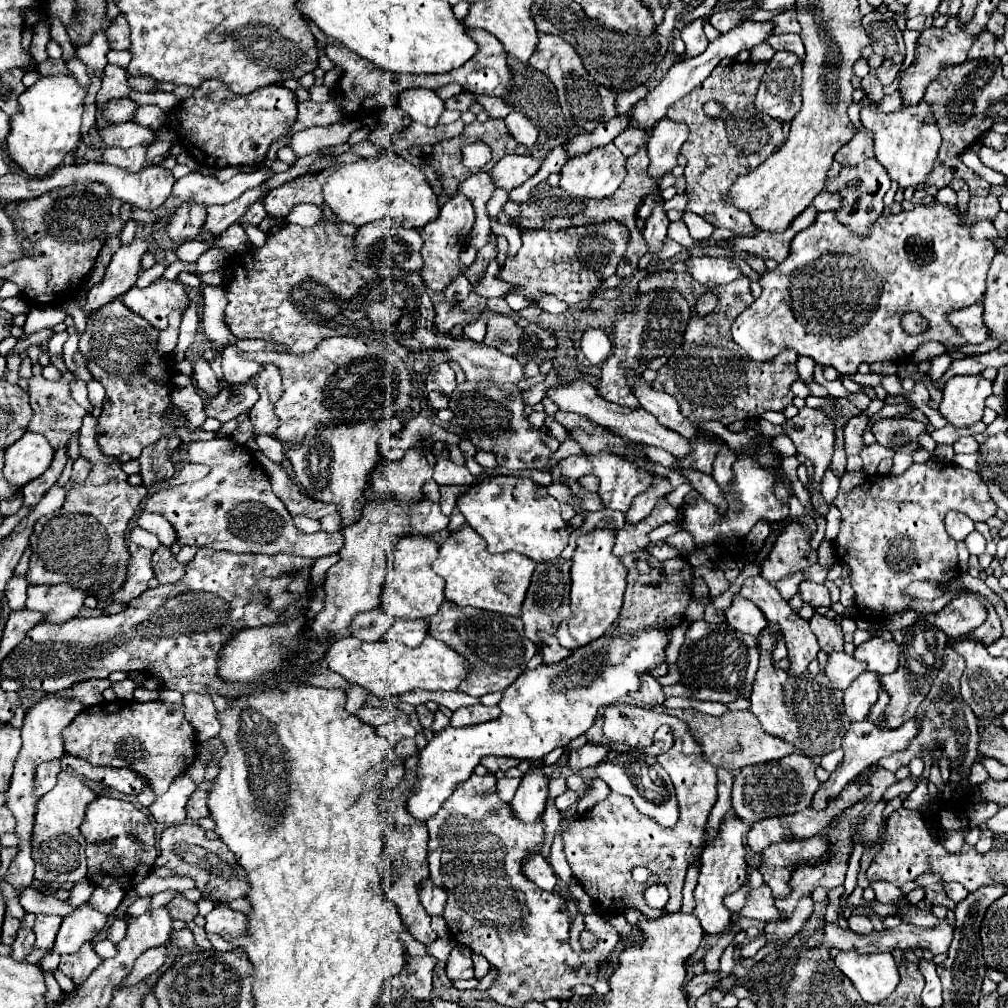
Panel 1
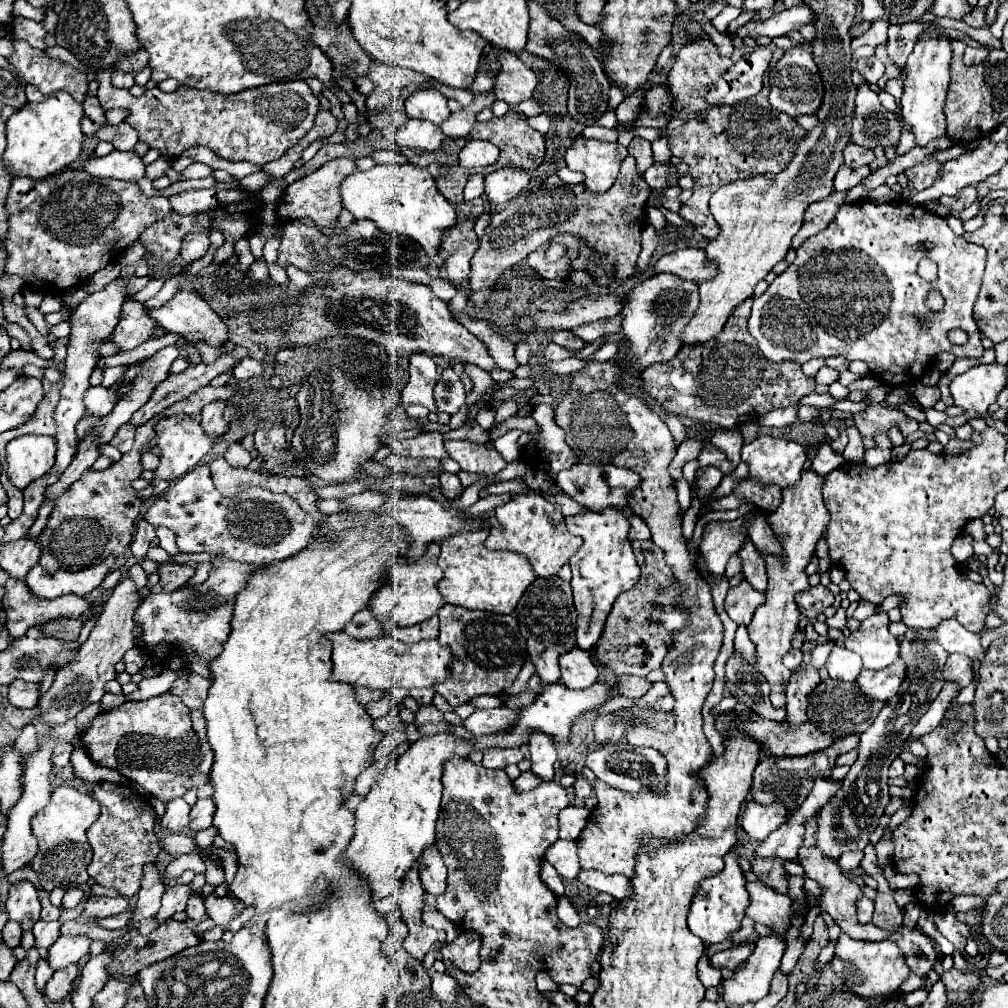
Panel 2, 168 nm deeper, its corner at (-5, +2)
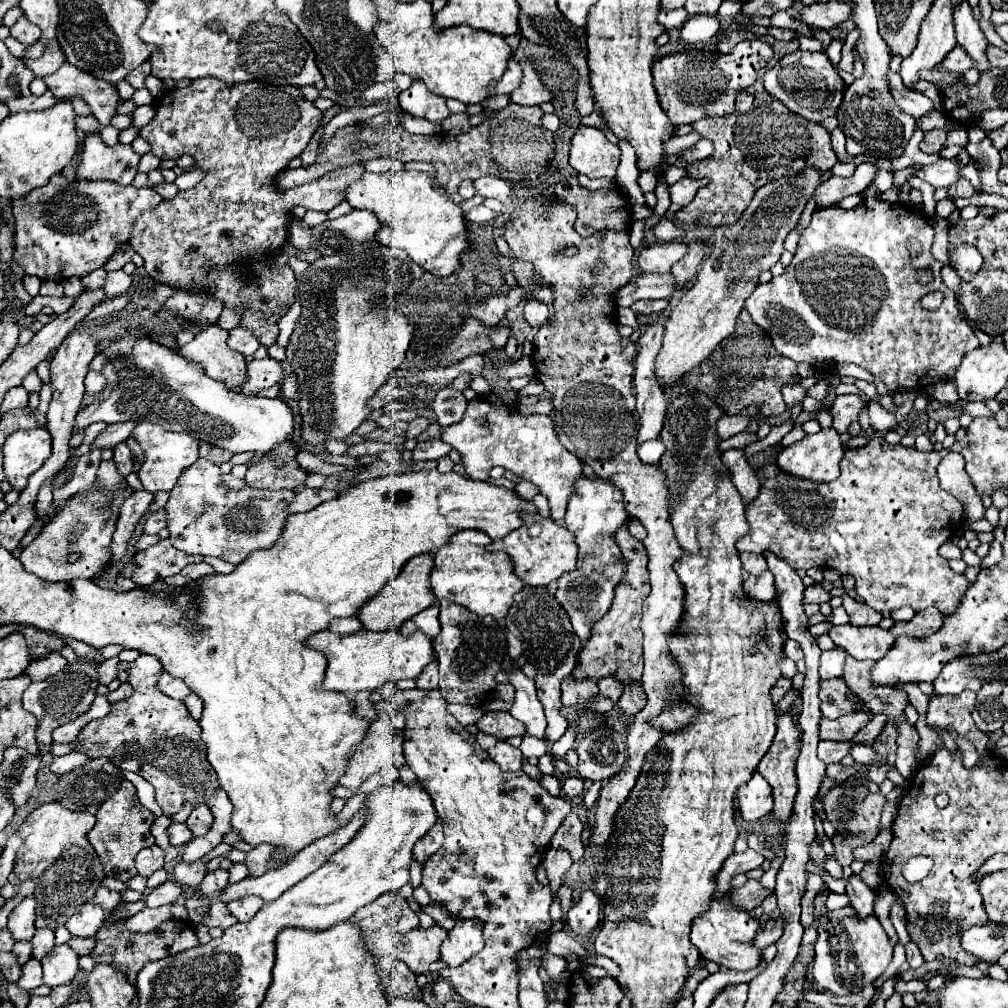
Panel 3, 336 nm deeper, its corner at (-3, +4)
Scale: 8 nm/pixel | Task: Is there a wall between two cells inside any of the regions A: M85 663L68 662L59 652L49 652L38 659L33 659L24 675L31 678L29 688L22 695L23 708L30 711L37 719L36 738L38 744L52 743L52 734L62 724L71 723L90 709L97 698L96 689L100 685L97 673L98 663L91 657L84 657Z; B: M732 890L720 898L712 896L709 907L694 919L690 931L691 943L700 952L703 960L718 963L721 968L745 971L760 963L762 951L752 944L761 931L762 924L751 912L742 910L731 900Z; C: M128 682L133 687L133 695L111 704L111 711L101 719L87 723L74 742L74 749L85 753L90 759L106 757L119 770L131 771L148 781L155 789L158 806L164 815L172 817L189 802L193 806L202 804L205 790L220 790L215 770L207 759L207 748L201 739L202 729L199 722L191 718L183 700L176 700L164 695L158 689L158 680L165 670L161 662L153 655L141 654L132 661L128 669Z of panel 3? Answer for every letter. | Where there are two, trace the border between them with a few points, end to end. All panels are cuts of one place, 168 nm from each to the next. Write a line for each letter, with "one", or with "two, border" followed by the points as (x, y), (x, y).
A: two, border (67, 665), (45, 680), (32, 682)
B: one
C: one

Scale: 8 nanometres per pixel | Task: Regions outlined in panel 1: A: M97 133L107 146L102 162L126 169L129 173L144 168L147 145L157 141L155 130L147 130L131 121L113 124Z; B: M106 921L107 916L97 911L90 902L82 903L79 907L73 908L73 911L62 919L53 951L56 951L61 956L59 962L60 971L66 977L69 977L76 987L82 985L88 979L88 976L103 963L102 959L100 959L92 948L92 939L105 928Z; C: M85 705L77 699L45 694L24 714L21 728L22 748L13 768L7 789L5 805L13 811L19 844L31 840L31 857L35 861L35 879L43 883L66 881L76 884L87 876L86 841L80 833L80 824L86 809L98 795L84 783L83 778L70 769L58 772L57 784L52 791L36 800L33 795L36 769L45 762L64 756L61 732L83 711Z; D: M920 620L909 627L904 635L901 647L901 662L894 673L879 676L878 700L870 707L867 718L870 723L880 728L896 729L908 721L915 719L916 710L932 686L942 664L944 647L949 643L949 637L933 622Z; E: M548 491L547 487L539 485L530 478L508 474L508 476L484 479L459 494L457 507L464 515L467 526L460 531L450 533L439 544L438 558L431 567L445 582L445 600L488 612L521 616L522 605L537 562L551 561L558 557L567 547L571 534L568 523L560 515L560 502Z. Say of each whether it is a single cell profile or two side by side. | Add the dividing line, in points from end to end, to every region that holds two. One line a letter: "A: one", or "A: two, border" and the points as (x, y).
A: two, border (146, 145), (142, 143), (128, 147), (107, 147)
B: two, border (91, 940), (86, 940), (78, 950), (72, 953), (60, 955)
C: two, border (37, 800), (30, 834), (31, 839)
D: two, border (880, 683), (889, 694), (885, 727)
E: two, border (467, 526), (469, 525), (485, 541), (485, 547), (491, 552), (517, 551), (537, 561)

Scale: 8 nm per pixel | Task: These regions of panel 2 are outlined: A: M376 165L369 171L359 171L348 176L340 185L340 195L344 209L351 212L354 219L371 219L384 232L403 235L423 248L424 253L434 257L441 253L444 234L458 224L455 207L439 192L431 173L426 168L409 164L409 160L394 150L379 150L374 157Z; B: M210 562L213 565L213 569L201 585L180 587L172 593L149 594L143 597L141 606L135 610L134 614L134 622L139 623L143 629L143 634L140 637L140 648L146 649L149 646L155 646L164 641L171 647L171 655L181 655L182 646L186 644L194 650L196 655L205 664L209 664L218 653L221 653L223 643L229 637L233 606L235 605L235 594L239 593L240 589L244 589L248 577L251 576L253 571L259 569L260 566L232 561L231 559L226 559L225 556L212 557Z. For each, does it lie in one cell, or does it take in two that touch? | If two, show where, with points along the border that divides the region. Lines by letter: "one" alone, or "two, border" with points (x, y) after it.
A: two, border (376, 164), (392, 163), (408, 164)
B: one

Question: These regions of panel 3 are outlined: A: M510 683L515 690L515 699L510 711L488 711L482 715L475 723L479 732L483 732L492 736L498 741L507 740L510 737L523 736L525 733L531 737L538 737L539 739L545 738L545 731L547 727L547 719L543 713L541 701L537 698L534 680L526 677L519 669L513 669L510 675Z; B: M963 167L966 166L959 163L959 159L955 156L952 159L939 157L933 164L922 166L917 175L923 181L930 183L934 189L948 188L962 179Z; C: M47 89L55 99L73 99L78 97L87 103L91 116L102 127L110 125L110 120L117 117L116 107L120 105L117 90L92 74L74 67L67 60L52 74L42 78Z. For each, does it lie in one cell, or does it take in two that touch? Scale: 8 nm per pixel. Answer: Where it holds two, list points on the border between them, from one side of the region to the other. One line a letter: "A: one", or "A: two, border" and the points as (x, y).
A: two, border (508, 712), (524, 724), (526, 732)
B: one
C: one

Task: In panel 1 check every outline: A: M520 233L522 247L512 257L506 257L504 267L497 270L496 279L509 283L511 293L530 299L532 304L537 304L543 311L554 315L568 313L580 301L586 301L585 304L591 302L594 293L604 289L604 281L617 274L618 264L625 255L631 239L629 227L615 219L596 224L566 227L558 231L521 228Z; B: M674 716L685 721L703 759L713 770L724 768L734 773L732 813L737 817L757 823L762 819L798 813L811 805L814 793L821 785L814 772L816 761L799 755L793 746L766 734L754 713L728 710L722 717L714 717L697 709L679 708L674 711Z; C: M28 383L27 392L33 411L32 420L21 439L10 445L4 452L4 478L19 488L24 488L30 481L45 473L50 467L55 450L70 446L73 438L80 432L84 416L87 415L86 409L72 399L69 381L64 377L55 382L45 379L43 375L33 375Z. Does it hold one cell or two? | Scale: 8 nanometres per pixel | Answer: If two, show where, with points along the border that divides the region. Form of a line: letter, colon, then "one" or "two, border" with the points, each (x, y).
A: two, border (537, 304), (546, 294), (552, 294), (570, 308)
B: two, border (794, 752), (792, 751), (780, 758), (766, 762), (748, 765), (734, 773)
C: two, border (28, 430), (40, 433), (55, 449)

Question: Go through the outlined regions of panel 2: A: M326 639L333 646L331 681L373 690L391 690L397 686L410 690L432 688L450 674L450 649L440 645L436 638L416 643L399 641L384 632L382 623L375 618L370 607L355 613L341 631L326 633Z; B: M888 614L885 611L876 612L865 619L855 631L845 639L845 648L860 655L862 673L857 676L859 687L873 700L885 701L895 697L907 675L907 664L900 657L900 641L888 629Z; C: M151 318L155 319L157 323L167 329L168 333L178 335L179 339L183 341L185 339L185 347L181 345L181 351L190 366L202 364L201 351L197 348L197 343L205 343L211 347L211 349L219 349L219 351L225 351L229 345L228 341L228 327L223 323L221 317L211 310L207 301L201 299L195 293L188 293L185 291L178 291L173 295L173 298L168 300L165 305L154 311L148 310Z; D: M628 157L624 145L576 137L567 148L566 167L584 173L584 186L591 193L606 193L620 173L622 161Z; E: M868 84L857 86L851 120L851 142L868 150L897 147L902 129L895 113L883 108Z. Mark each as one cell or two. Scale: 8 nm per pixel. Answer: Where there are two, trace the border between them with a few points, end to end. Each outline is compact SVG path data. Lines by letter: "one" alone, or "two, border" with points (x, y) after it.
A: two, border (342, 630), (354, 638), (372, 638), (384, 633)
B: two, border (899, 657), (882, 668), (862, 668)
C: one
D: one
E: one

